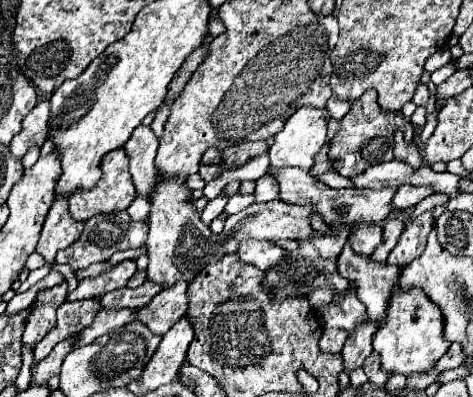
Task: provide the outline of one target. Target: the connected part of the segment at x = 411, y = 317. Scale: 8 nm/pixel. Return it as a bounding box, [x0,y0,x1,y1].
[373,288,449,376]

